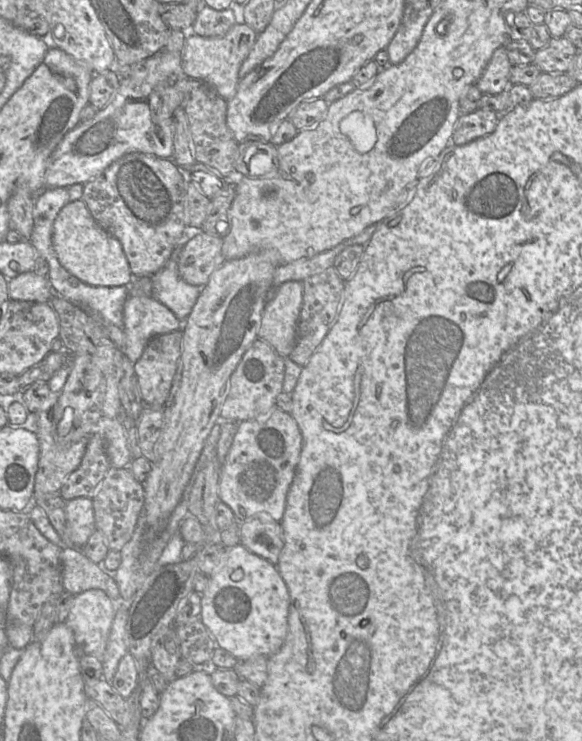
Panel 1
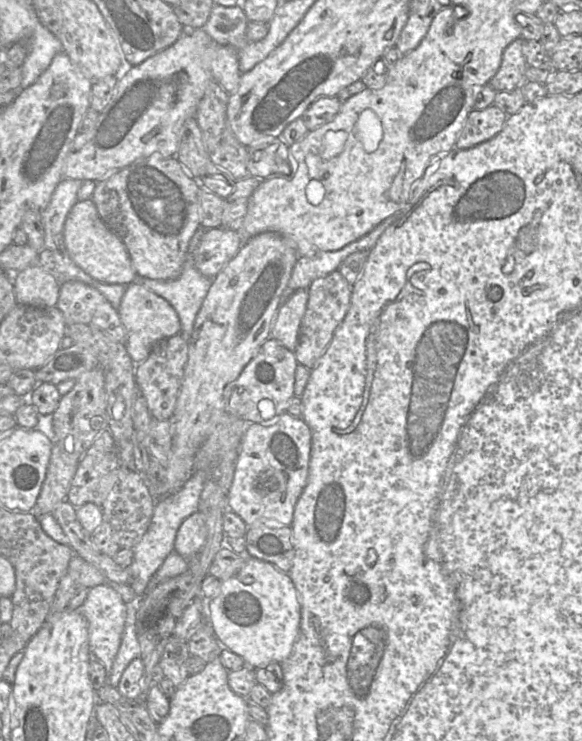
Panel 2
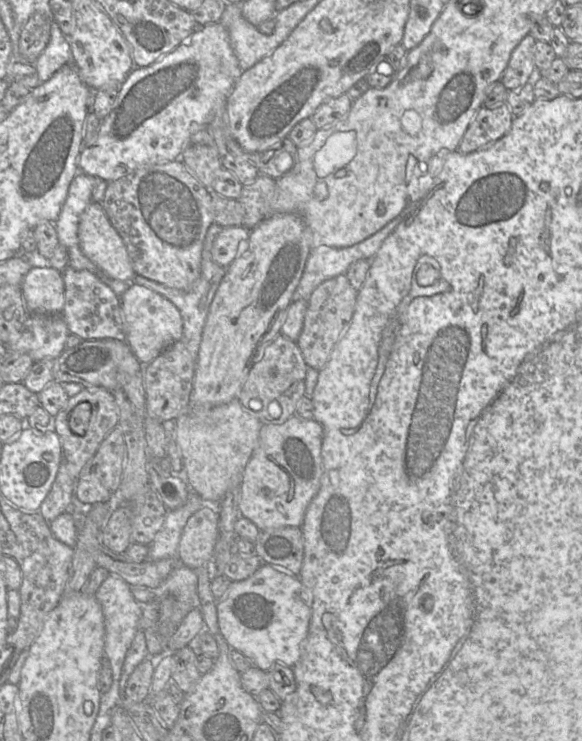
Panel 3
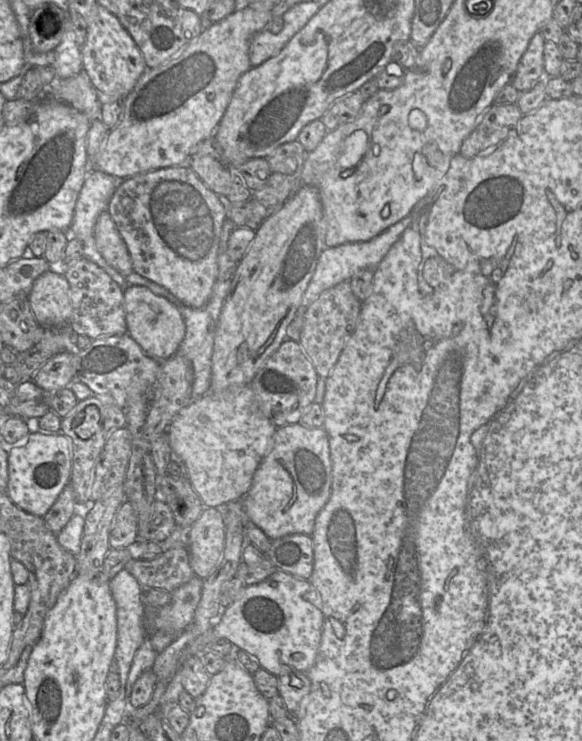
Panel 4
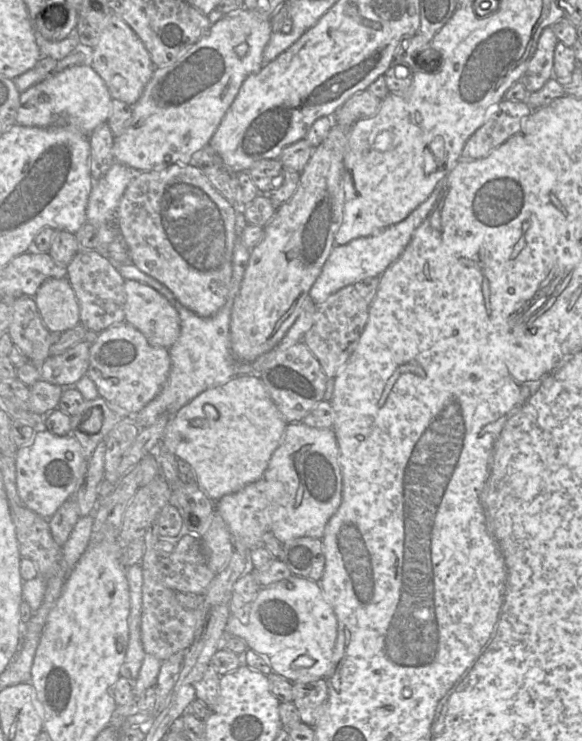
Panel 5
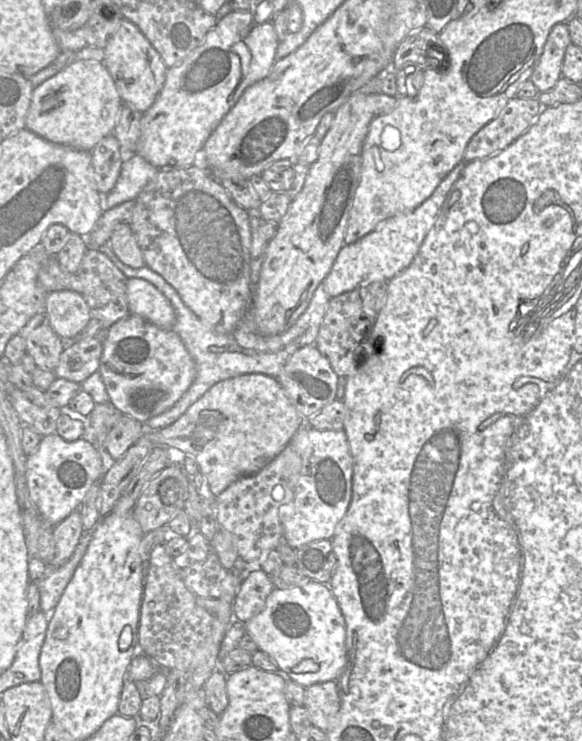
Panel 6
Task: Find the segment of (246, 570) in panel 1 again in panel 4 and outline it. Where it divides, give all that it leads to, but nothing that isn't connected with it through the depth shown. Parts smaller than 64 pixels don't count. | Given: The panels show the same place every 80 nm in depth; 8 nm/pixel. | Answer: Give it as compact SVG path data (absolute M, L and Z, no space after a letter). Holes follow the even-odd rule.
M277 570L262 582L246 585L241 596L222 610L220 621L213 630L215 635L229 640L239 649L254 656L261 668L278 676L289 671L305 673L315 664L321 645L323 622L321 597L310 580L296 579Z

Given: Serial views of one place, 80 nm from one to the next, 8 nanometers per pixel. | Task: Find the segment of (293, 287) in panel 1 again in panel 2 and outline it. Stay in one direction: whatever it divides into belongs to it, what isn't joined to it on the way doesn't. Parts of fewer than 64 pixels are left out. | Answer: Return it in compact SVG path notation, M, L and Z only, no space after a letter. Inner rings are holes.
M298 289L281 303L271 328L271 338L295 351L308 302L307 289Z

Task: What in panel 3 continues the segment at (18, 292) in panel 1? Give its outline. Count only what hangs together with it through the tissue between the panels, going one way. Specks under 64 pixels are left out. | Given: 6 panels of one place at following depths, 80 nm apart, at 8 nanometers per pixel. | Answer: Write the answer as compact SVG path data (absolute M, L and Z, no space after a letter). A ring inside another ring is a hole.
M50 265L31 267L24 276L20 289L31 313L62 314L65 287L61 271Z

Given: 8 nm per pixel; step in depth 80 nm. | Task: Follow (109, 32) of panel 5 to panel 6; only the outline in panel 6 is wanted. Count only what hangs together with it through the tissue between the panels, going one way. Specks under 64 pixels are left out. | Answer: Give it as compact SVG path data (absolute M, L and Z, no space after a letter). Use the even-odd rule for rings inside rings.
M127 19L122 21L103 50L104 58L101 62L109 71L122 101L141 113L146 112L154 103L166 78L167 67L158 51L140 29Z

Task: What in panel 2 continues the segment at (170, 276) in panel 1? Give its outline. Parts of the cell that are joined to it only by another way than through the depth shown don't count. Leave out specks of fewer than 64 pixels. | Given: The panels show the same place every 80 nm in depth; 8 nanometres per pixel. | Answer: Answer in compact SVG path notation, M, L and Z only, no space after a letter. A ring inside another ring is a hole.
M189 255L181 275L174 280L154 280L136 276L135 282L165 299L176 311L181 334L189 340L197 314L210 289L212 279L203 276Z

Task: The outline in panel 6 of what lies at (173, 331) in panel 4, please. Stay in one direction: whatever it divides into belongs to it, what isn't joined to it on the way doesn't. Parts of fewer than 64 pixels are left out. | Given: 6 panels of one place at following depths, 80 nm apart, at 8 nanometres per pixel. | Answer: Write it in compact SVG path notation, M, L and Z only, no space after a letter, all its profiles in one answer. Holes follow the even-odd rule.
M140 278L127 279L130 314L138 315L161 329L172 329L175 311L169 300L154 285Z

